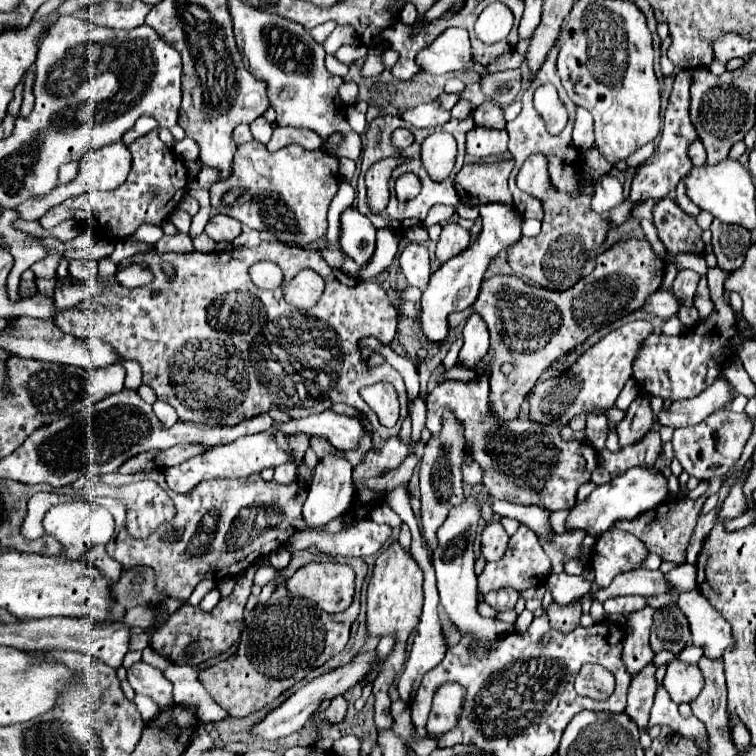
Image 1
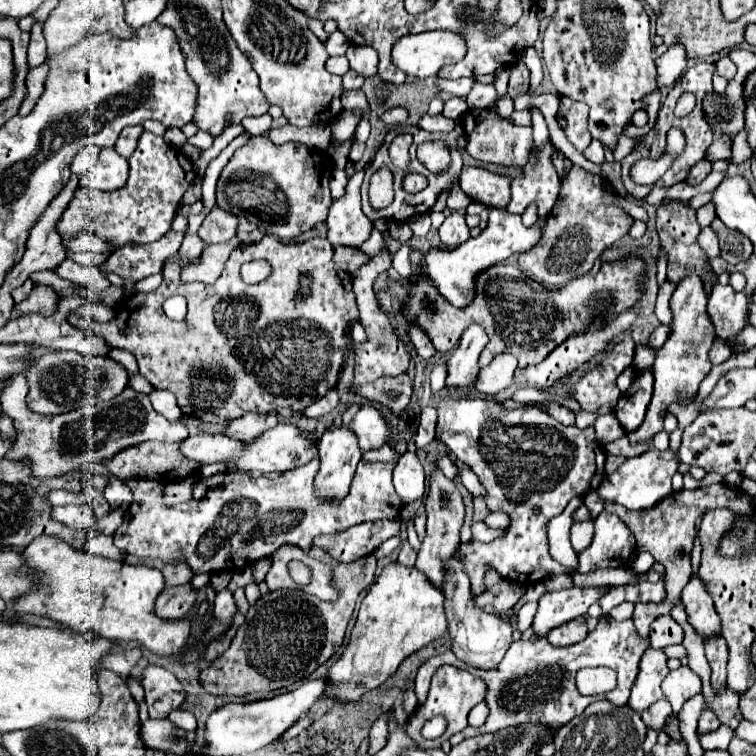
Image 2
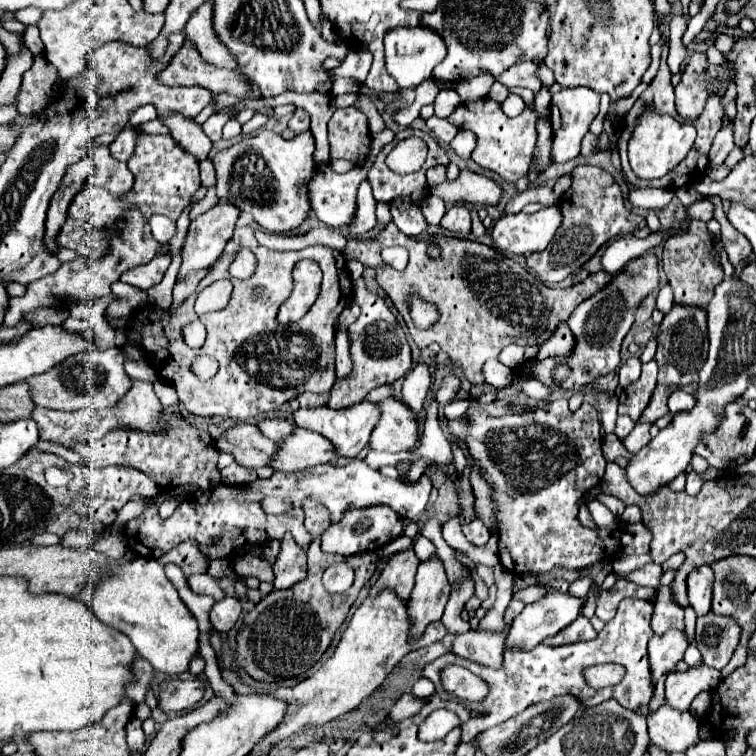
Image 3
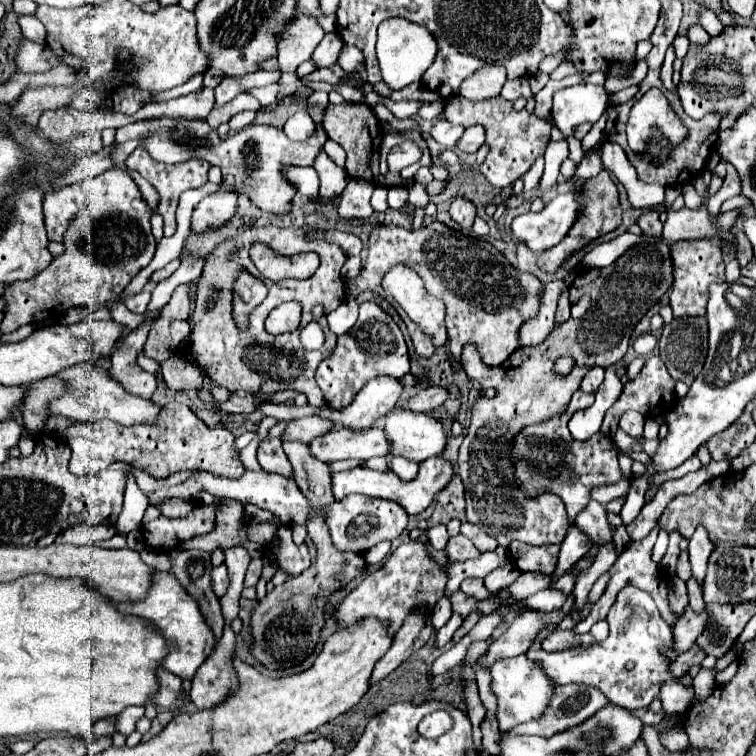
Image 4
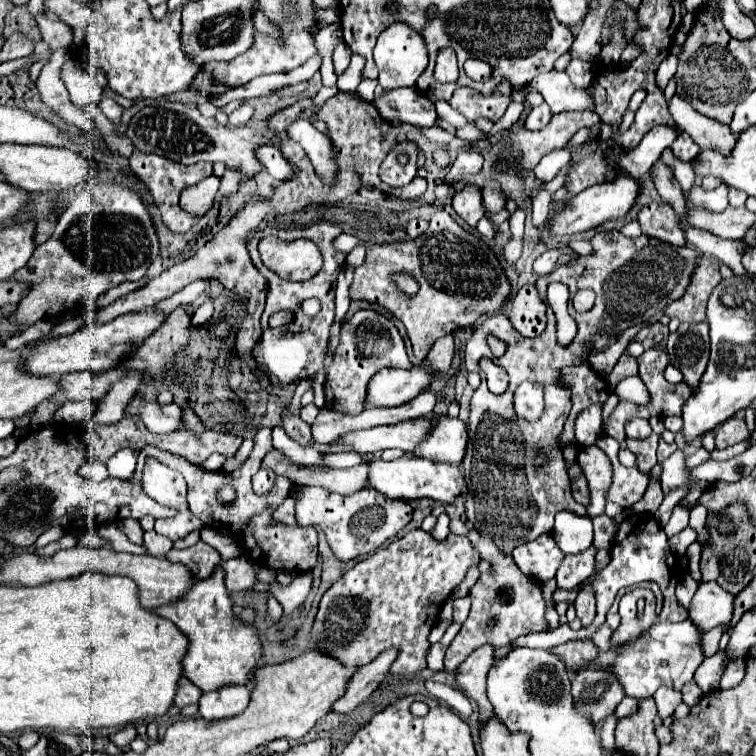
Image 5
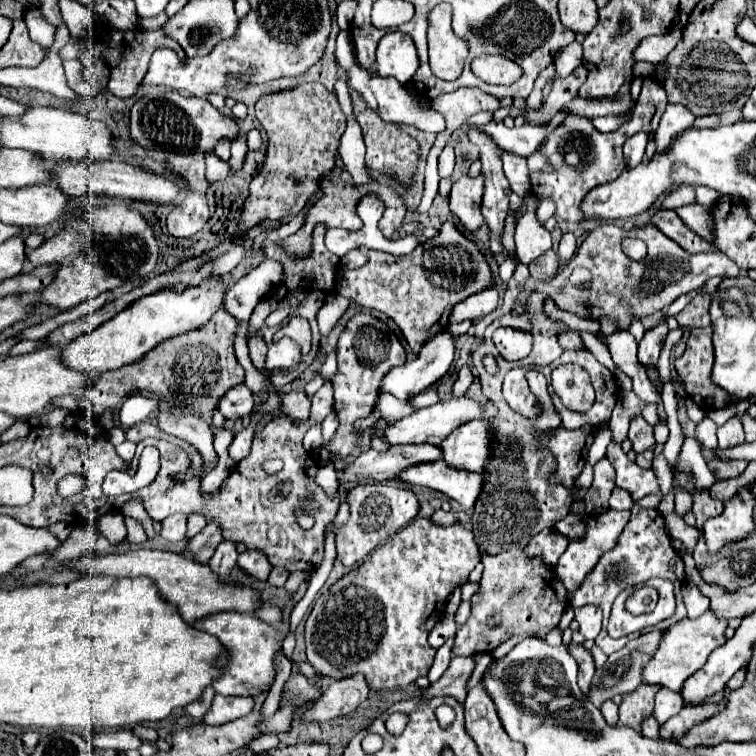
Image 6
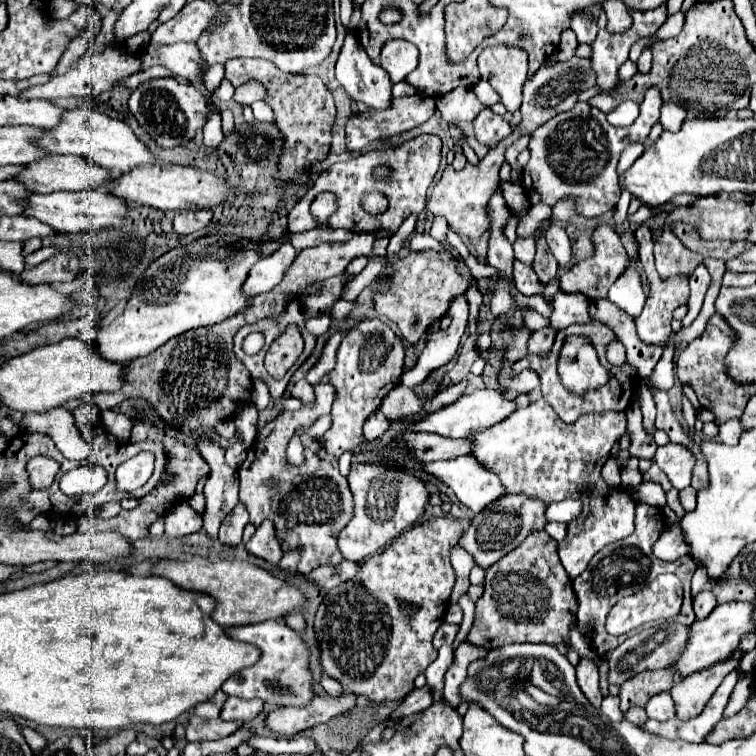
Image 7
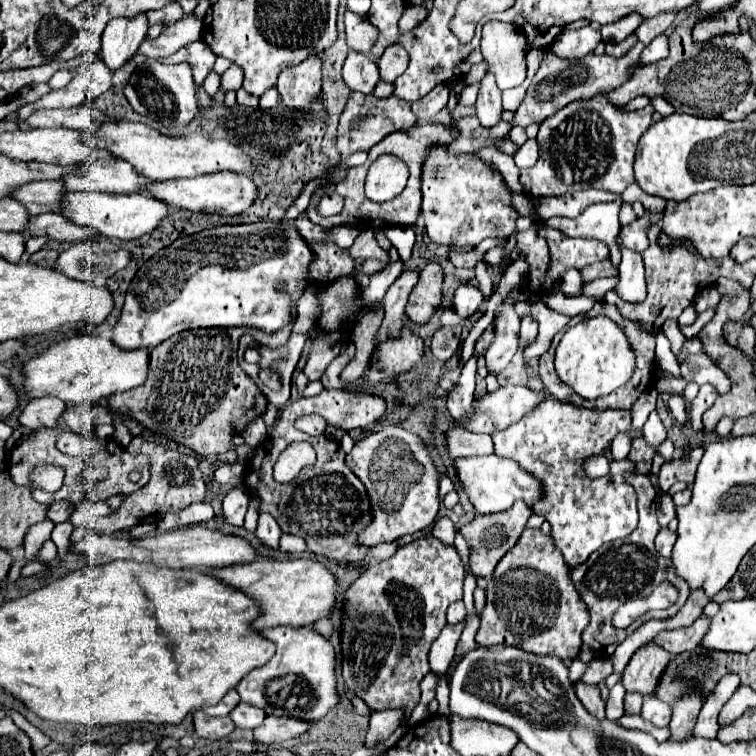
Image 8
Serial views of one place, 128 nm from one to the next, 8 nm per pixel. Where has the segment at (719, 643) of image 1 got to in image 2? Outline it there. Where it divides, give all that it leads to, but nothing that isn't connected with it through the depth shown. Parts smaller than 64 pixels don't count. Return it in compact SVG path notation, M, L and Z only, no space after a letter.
M698 534L695 537L694 548L691 554L691 565L694 576L682 590L682 604L688 614L688 622L700 636L714 636L720 634L720 618L714 610L714 602L706 584L698 574L701 559L701 542Z

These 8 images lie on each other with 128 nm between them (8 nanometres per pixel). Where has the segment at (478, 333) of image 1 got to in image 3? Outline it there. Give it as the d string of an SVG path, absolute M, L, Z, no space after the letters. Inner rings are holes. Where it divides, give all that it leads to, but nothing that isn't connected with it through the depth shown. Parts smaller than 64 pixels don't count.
M488 360L488 364L484 366L484 382L496 390L512 386L512 370L498 360ZM454 374L446 376L444 382L442 382L442 386L440 386L440 390L436 392L436 402L440 406L446 406L448 402L452 402L454 396L456 396L456 392L458 392L458 384L460 384L458 376L454 376Z

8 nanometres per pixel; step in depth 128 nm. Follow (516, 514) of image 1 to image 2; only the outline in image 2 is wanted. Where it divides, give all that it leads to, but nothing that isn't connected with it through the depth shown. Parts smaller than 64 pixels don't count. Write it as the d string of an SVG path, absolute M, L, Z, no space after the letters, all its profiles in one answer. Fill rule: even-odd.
M458 468L456 478L458 478L458 482L462 482L474 496L484 496L484 488L482 488L480 480L476 478L476 474L474 474L470 468ZM576 496L570 500L570 504L564 508L564 512L548 522L548 544L550 544L550 554L554 560L564 564L566 568L576 566L576 552L570 544L570 524L572 524L572 514L576 512L578 506L582 506L582 498Z

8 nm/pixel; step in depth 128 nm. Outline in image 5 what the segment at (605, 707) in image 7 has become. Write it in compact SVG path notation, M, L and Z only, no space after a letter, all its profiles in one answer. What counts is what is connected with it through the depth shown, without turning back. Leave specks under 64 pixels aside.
M608 714L604 720L602 720L602 726L600 726L600 738L604 740L604 748L612 748L614 746L614 728L618 724L618 718L616 714Z

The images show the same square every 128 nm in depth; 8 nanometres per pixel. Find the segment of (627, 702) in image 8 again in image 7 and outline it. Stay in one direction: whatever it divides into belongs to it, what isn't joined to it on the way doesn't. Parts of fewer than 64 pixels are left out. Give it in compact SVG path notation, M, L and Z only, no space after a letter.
M632 706L628 712L626 712L626 716L624 716L628 722L632 722L632 724L636 724L636 726L640 726L648 716L646 716L646 712L644 712L644 708L642 706Z

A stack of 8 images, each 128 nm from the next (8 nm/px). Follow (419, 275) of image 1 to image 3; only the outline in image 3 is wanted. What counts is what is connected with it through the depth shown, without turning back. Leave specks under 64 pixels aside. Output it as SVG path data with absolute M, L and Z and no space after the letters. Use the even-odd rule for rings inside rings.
M364 180L360 186L358 186L358 194L356 194L356 214L354 214L354 220L352 224L346 226L346 232L352 234L352 236L360 236L364 232L368 232L376 225L376 205L377 202L372 196L372 188L368 184L368 180ZM386 248L382 252L382 258L396 270L404 270L408 264L408 252L406 248Z

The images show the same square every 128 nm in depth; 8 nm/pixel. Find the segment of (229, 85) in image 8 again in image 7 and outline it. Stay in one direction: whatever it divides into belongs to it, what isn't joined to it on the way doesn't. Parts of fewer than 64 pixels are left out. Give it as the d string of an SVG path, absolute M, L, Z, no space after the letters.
M228 60L226 78L238 88L240 84L256 78L268 88L266 100L274 110L274 120L284 134L286 148L280 156L280 178L292 182L306 182L302 170L312 166L312 162L322 160L330 148L330 132L336 116L334 100L324 82L316 74L284 74L266 60Z

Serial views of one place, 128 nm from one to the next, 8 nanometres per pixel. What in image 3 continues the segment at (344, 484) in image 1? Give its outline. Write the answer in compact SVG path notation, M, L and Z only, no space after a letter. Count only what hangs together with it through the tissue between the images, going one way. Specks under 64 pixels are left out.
M362 400L354 406L342 408L342 410L332 410L328 406L314 406L314 408L298 408L292 414L292 420L296 426L300 428L310 428L322 436L326 436L334 448L338 456L348 456L354 458L358 456L358 452L368 444L372 428L378 424L380 420L380 404L378 402L370 402L370 400Z

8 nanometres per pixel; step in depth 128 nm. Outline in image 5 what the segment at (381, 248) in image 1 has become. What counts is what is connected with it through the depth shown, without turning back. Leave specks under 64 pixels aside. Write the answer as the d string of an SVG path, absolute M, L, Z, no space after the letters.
M360 310L352 316L352 320L342 324L340 344L330 372L326 374L326 406L344 414L360 414L364 410L368 382L382 368L412 368L404 340L392 320L374 310Z

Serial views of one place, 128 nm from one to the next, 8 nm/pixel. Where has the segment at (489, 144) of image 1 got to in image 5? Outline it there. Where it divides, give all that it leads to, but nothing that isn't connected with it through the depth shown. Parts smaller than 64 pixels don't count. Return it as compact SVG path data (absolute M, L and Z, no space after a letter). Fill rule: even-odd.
M456 88L454 96L448 100L450 106L454 110L458 110L462 116L466 116L470 122L474 122L476 118L490 118L490 120L498 120L503 116L509 103L510 97L503 94L494 94L492 96L484 96L474 88ZM594 110L554 114L548 126L540 132L530 132L524 126L514 132L508 130L508 146L502 156L510 162L520 156L520 166L524 170L532 170L544 154L564 148L580 128L594 124L600 124L600 116Z

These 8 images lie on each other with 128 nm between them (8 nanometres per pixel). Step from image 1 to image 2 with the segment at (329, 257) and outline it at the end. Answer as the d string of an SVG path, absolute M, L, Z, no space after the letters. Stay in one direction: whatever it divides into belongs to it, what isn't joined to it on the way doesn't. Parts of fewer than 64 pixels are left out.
M338 246L334 250L334 260L336 264L346 270L346 272L354 272L356 268L364 266L364 262L368 262L370 258L360 250L360 248L352 248L352 246Z

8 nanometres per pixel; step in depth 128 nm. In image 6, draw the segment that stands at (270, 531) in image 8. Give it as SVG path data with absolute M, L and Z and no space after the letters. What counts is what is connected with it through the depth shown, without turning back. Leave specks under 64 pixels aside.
M244 550L238 556L238 566L244 568L246 572L250 572L252 576L256 576L258 580L266 580L270 570L272 570L272 564L270 564L268 556L260 550Z

